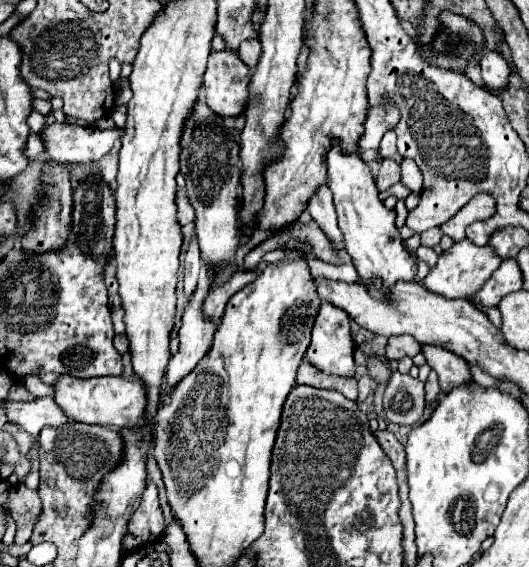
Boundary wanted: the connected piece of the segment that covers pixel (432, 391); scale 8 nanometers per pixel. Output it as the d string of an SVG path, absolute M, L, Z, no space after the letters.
M431 370L429 380L425 382L425 392L427 392L427 404L435 404L437 396L439 396L439 384L437 384L437 374Z

